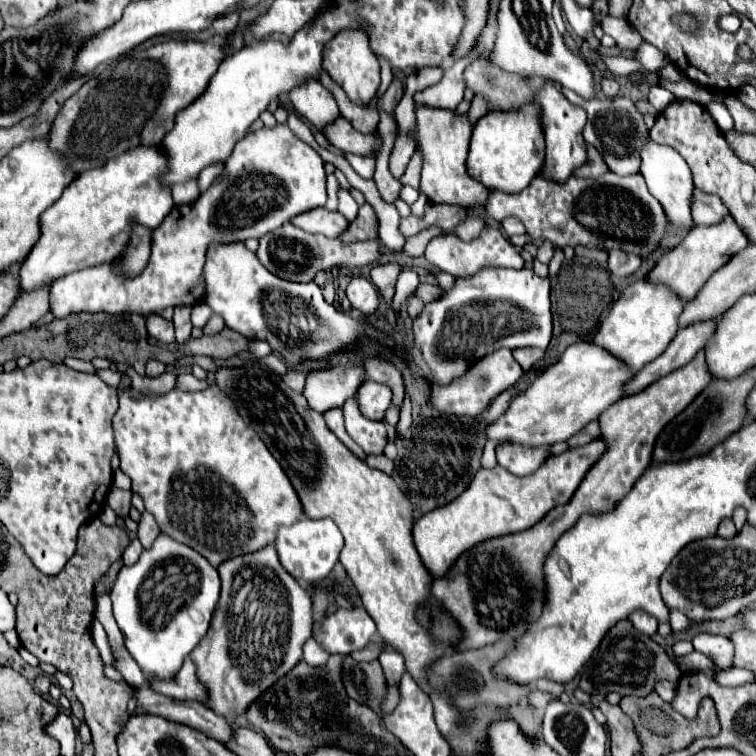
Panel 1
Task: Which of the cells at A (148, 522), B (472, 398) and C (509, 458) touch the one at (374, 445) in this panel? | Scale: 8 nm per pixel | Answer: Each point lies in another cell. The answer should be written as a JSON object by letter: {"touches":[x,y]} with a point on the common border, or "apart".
{"A":"apart","B":"apart","C":"apart"}

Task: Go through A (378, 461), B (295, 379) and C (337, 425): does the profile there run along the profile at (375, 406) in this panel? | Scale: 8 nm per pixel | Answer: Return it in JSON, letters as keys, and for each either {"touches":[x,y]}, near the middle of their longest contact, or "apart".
{"A":"apart","B":"apart","C":"apart"}

